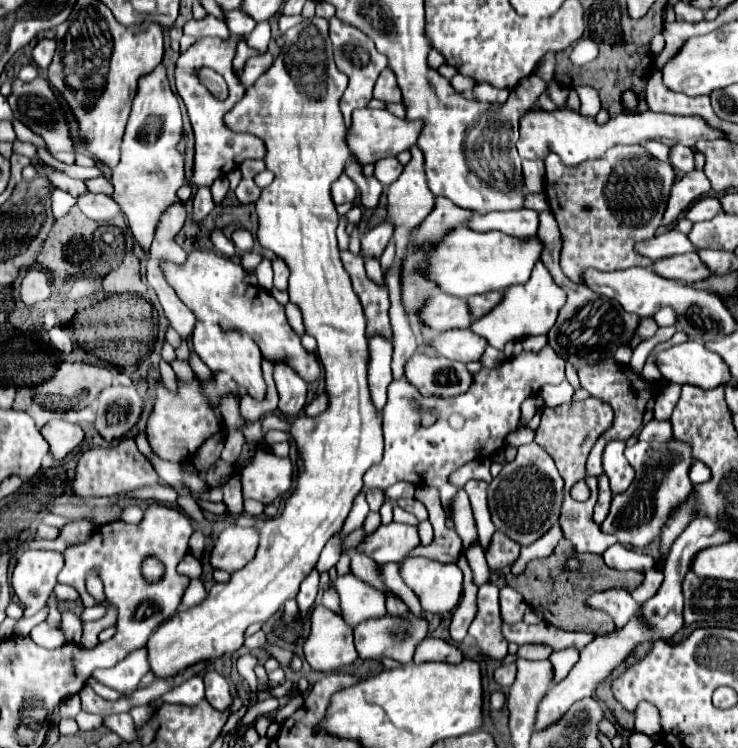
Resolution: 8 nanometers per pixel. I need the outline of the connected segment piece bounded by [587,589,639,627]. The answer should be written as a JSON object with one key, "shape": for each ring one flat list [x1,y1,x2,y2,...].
{"shape":[[607,589,603,593,595,593,587,603,595,609,607,611,617,627,623,627,629,617,635,615,635,609,639,609,639,603,633,601,633,597,625,589]]}

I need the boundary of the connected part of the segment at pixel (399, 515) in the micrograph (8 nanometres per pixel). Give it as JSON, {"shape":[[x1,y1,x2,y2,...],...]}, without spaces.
{"shape":[[394,504,393,507,393,521,399,521,399,523,405,523,415,526,417,526,419,523,415,515,411,515,409,511,405,511,405,509,401,509,401,507,398,506,397,504]]}

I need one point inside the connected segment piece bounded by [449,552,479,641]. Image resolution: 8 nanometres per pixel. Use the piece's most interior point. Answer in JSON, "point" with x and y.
{"point":[466,610]}

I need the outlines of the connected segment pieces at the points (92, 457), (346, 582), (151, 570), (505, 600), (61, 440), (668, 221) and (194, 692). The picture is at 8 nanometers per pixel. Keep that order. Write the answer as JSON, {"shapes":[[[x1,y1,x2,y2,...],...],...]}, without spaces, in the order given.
{"shapes":[[[125,439,117,447,99,447,99,449,85,451,79,459,79,465,75,467,75,477,71,481,71,487,79,497,109,497,109,495,127,493,157,481,159,477,153,465,139,453,135,439]],[[347,573,345,577,337,577,333,585,339,591,343,619,347,621,347,625,355,627,359,625,359,621,385,617,385,595,381,591,371,589,351,573]],[[154,557,147,558,142,566,142,571,148,581,158,581,163,576,163,565]],[[509,585,501,589,501,617,505,623,519,623,523,621,523,613,527,609,527,603,521,593,511,589]],[[53,419,41,429,43,437,51,445,51,453,55,459,67,457,75,447,79,447,85,439,85,433,79,425,67,423,63,419]],[[693,171,689,175,685,175,683,179,679,179,673,189,671,189,671,197,669,197,669,203,667,203,667,211,663,215,663,225,669,227,673,225,679,215,693,203,697,201,699,197,707,195,711,191,711,185,705,177,703,171]],[[191,677,191,681,185,681,183,685,175,687,173,691,165,693,161,697,165,703,183,703,183,705,199,705,199,701,205,699,205,685,201,677]]]}

